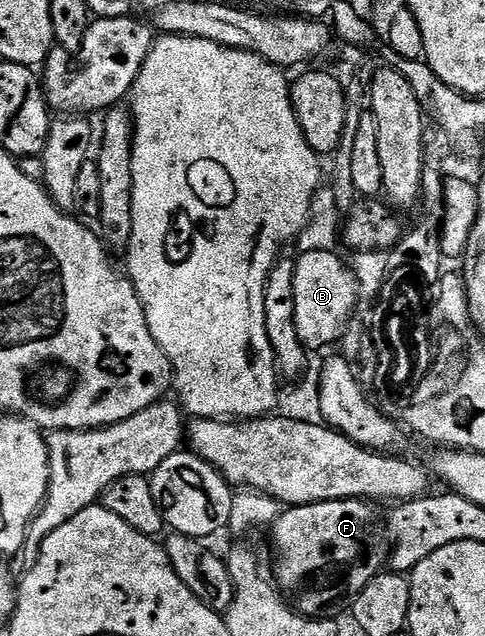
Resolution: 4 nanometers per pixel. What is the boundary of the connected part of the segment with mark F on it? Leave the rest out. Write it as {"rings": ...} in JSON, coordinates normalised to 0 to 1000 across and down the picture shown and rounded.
{"rings":[[[678,786],[658,792],[592,797],[565,819],[565,868],[573,873],[573,882],[565,887],[565,899],[573,904],[569,923],[614,967],[670,970],[678,964],[672,961],[687,950],[736,937],[751,928],[751,921],[759,921],[759,915],[767,915],[771,906],[790,898],[800,836],[790,813],[786,818],[771,799],[777,797],[769,791],[751,786]]]}

